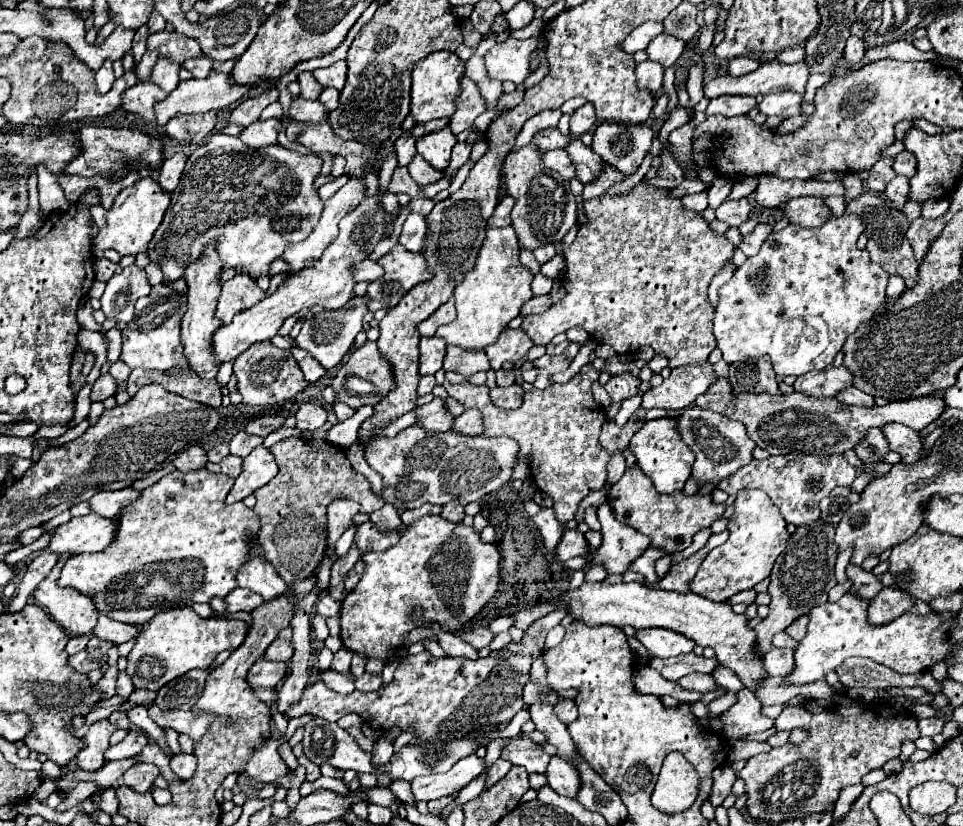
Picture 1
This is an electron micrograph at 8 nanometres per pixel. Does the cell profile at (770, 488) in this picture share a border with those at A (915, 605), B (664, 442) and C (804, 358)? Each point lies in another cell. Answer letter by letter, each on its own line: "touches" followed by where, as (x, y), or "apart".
A: apart
B: apart
C: apart

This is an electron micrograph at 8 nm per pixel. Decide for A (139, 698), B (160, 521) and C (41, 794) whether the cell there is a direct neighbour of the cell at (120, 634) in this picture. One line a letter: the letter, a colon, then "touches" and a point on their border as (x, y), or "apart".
A: apart
B: touches (117, 620)
C: apart

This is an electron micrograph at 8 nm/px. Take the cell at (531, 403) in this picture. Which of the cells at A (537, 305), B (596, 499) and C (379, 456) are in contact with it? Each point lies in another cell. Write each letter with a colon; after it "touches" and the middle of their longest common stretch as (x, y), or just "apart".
A: apart
B: touches (585, 497)
C: touches (507, 437)

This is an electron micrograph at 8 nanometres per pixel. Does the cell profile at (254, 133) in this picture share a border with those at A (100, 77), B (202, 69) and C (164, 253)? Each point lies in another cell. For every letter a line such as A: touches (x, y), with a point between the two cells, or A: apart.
A: apart
B: apart
C: touches (254, 147)

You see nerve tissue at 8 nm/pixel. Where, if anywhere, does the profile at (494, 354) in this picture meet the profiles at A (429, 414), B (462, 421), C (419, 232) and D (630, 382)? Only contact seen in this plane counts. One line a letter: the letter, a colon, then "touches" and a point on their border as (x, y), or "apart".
A: apart
B: apart
C: apart
D: apart

